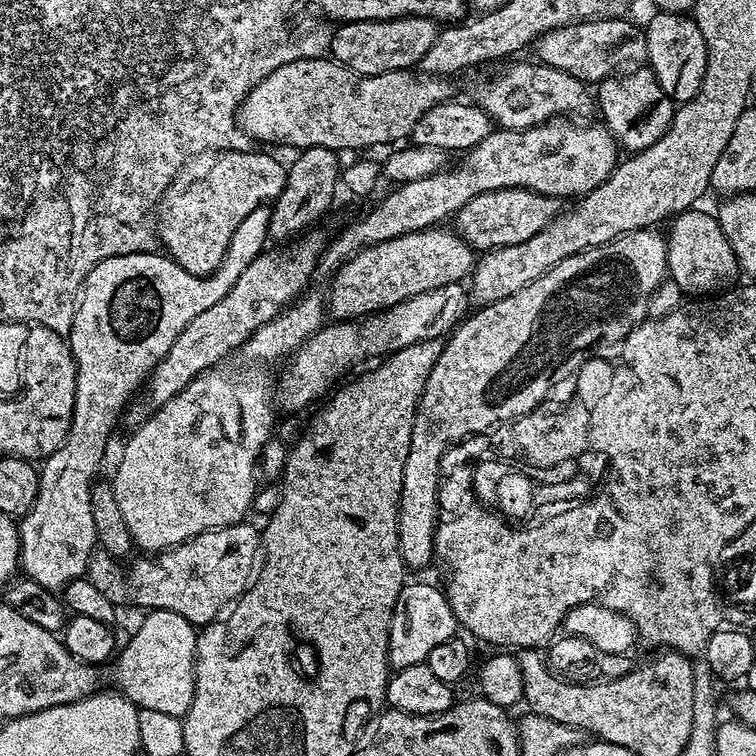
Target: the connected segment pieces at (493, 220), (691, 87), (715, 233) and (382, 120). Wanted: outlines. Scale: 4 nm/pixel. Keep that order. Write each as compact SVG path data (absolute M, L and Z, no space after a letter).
M503 188L480 192L454 213L455 231L477 253L483 254L493 248L516 246L534 238L555 216L562 211L561 201L554 196L543 196L529 188Z
M657 11L655 15L649 18L648 28L646 24L643 29L648 51L646 64L658 78L658 86L662 86L665 94L677 105L682 105L694 98L702 86L708 61L706 42L691 15L662 11Z
M689 210L679 213L671 221L672 229L666 232L668 242L668 276L671 283L680 287L681 293L691 295L696 298L704 298L709 294L719 294L737 283L736 276L741 275L740 267L736 261L734 250L730 250L730 242L726 242L726 234L722 234L722 226L716 221L715 215L700 210Z
M311 56L289 60L256 84L248 92L237 112L237 127L241 133L249 139L252 137L260 142L294 146L293 149L296 150L326 146L327 149L334 149L337 152L359 151L368 146L409 137L413 127L425 112L438 104L445 104L455 95L453 81L447 77L431 74L422 74L418 77L408 70L374 76L359 75L344 64L330 58L325 60L320 58Z

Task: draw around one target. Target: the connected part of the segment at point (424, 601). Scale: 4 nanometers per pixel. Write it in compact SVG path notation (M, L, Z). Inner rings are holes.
M405 583L400 589L396 605L392 611L392 629L388 631L388 662L393 669L414 666L427 661L430 650L441 642L446 642L451 636L457 635L458 625L454 618L454 610L450 610L450 602L443 591L440 592L432 584Z

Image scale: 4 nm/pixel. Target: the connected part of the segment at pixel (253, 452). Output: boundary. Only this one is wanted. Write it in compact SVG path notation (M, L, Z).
M217 366L203 372L201 376L191 380L166 406L159 408L152 417L139 428L131 433L128 445L116 464L116 473L110 477L110 483L114 490L114 502L118 502L118 510L122 510L122 518L132 535L133 545L137 549L148 554L155 554L165 548L173 548L175 544L183 544L192 537L208 532L211 528L225 528L231 524L239 524L245 519L248 507L256 496L256 459L264 452L272 432L274 436L274 424L272 428L272 408L274 409L274 396L265 384L256 376L244 372L238 368L224 368L228 366Z

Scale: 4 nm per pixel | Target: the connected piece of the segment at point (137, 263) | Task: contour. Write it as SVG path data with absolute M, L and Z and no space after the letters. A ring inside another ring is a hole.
M261 206L250 210L250 214L242 218L238 230L234 230L234 238L230 238L230 246L222 262L209 276L190 278L188 272L182 270L171 256L159 256L159 251L156 250L106 258L84 275L72 329L66 337L76 363L76 397L70 430L62 446L54 450L54 454L44 457L39 465L38 498L18 524L20 568L27 579L38 582L38 586L49 590L63 590L69 582L85 575L90 554L98 548L92 513L92 486L97 479L96 471L104 460L108 439L112 436L112 423L121 419L126 405L147 381L148 373L168 353L170 346L174 346L174 338L178 338L178 334L182 334L182 330L186 330L186 326L190 326L190 322L194 322L198 314L203 314L210 310L210 306L222 302L222 298L230 294L234 282L238 282L242 270L246 270L246 266L250 266L250 262L265 251L267 244L264 243L269 243L270 240L268 227L271 213L271 207Z

